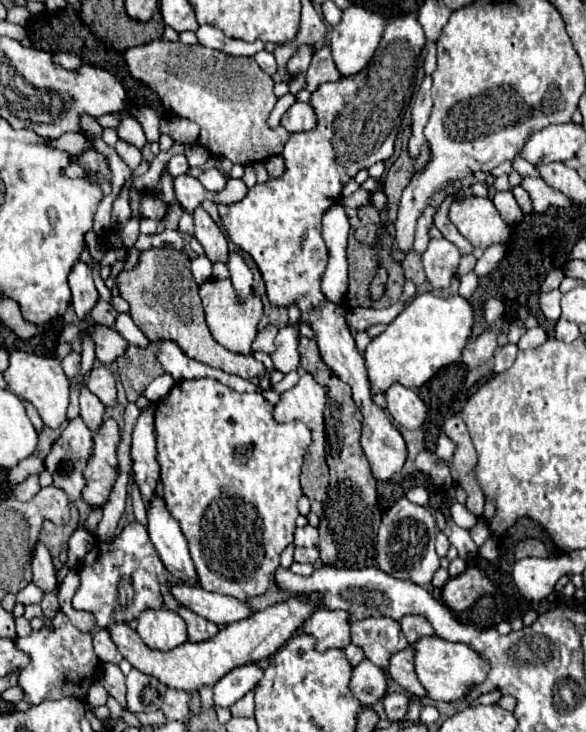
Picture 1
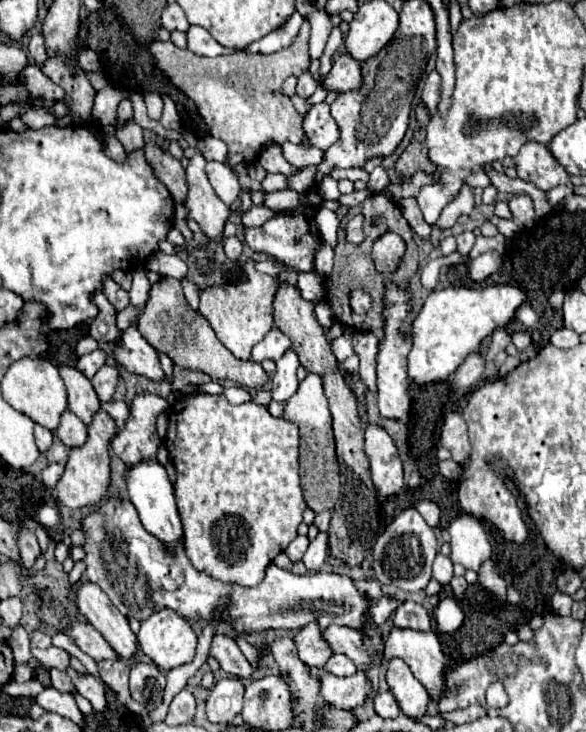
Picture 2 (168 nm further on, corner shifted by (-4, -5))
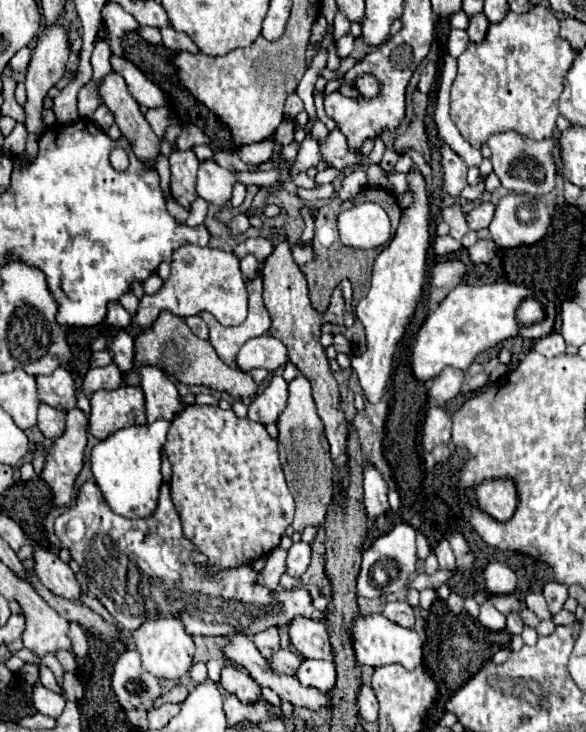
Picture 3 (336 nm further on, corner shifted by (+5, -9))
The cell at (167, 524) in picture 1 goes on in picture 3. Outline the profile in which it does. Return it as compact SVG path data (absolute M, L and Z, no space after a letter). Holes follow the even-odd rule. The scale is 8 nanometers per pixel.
M156 420L150 426L130 426L108 436L92 450L92 474L100 486L108 506L130 520L150 518L158 506L158 492L162 486L160 448L166 442L168 420Z

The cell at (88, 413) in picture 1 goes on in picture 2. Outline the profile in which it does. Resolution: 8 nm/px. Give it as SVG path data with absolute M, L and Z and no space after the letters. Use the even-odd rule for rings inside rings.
M59 366L59 374L67 386L69 410L79 420L89 424L91 416L99 410L99 398L91 386L91 380L85 374L81 374L77 368L69 366Z

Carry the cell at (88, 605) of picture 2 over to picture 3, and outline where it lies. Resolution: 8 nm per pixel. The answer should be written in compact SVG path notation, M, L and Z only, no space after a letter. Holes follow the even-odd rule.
M36 546L34 560L36 560L34 568L38 572L38 578L50 592L80 604L80 598L84 596L84 592L66 562L62 562L56 554L52 554L40 546Z

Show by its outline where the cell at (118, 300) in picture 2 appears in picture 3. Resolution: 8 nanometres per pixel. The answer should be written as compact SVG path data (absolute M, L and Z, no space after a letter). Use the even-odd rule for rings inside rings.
M120 302L108 304L106 322L108 322L108 326L112 326L112 328L128 328L128 326L130 326L130 314L122 308Z

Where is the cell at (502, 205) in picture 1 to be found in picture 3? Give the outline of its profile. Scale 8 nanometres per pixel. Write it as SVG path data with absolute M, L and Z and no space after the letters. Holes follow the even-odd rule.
M484 202L482 206L474 208L468 214L468 226L470 226L470 230L486 228L492 222L492 216L494 216L494 204L492 202Z

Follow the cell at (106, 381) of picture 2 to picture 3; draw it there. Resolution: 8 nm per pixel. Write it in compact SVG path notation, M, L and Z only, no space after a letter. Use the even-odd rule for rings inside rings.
M112 362L112 364L102 366L102 368L90 368L86 372L86 376L84 376L82 392L90 400L90 396L96 390L102 390L102 388L118 388L118 386L122 386L122 374L120 374L120 368Z

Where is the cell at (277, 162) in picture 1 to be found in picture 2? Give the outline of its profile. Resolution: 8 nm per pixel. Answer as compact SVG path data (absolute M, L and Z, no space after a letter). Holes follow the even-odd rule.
M317 166L305 168L301 174L289 178L289 188L291 188L291 190L297 190L297 192L301 192L301 194L309 192L309 190L315 186L315 174L317 174Z

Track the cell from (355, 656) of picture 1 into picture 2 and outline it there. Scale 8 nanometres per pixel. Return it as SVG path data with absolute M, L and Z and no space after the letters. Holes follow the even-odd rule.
M333 654L327 664L325 664L327 672L335 674L335 676L353 676L357 672L357 666L351 664L351 660L347 660L347 656L339 656L339 654Z

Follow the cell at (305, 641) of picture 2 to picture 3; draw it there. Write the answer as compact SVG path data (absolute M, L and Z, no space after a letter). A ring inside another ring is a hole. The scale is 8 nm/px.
M284 648L284 650L278 650L268 662L280 674L294 674L300 668L302 658L298 656L298 652L294 652L294 648Z

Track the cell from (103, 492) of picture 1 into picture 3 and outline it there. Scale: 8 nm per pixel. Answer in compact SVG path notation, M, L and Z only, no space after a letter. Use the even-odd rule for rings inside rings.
M70 410L66 416L66 432L52 442L52 448L48 450L46 456L46 468L42 472L44 482L50 486L52 490L52 498L56 500L56 506L68 506L70 504L70 496L74 492L74 482L84 466L84 450L86 450L86 442L88 442L88 416L82 410Z

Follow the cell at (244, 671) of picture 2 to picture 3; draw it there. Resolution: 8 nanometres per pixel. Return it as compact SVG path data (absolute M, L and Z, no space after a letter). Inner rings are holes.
M226 664L222 668L220 684L222 684L222 688L226 692L238 696L242 702L254 702L254 700L258 700L262 696L260 688L252 680L252 676L246 670L242 670L242 668L234 666L234 664Z

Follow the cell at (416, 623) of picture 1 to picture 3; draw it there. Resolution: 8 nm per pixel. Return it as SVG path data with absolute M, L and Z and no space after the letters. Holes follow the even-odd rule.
M390 600L386 606L384 606L384 612L382 612L388 620L392 620L394 624L398 626L404 626L404 628L414 628L414 620L416 620L416 614L414 614L414 608L404 602L404 600Z

